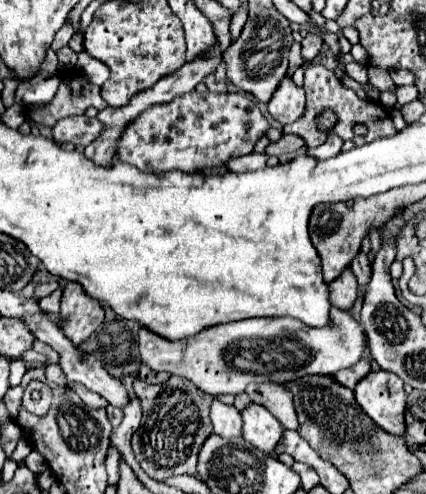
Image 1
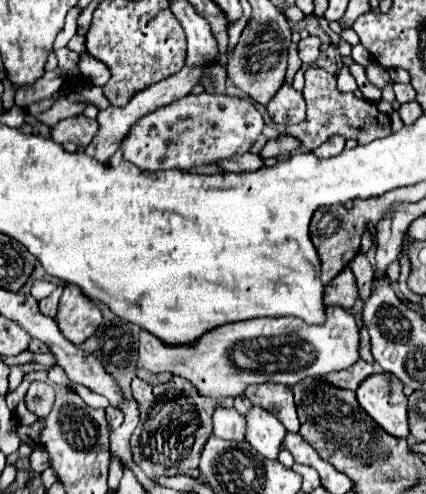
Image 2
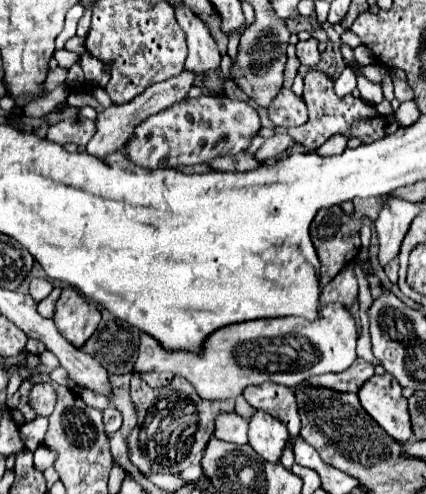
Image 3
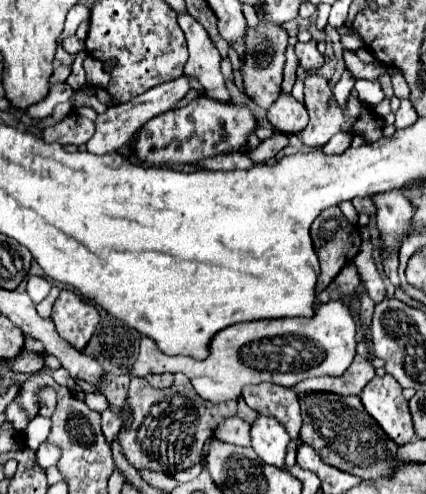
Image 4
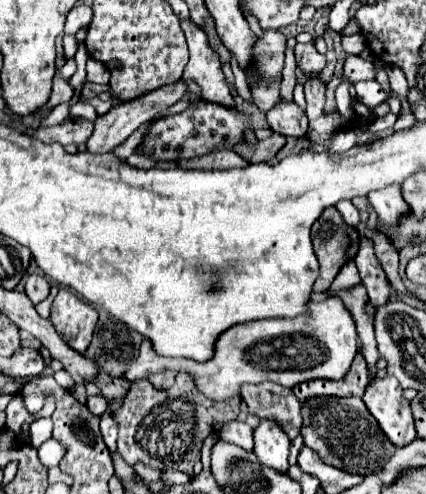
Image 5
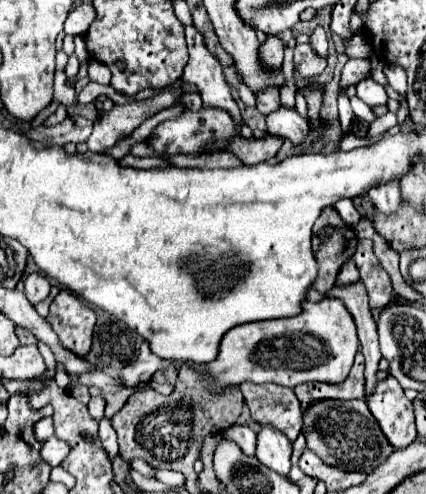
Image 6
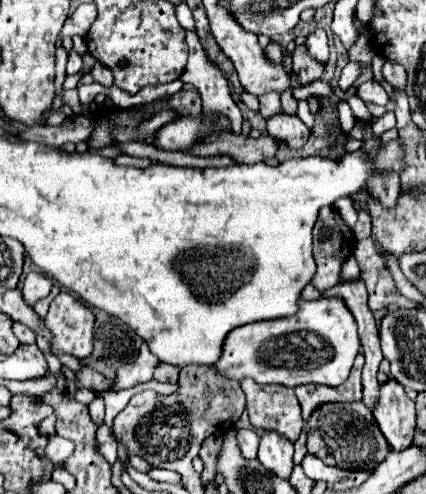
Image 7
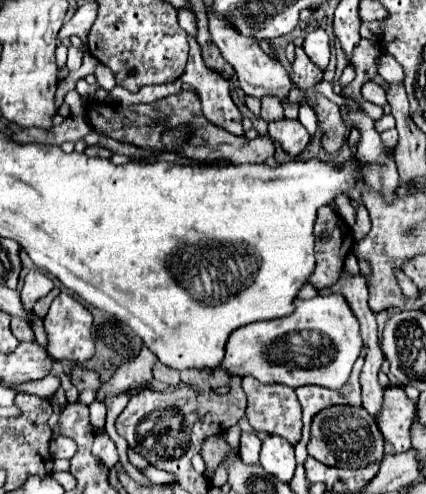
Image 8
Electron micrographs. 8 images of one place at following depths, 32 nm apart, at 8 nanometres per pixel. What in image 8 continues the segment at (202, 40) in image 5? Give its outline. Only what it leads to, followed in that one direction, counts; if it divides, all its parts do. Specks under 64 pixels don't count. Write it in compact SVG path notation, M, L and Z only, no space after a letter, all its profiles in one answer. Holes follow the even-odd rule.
M190 38L190 58L188 58L188 66L184 74L180 76L180 80L194 86L202 102L202 112L212 124L224 128L226 132L234 136L244 134L242 114L230 98L228 82L220 80L220 76L212 76L212 72L204 68L204 60L200 56L200 46L196 38Z

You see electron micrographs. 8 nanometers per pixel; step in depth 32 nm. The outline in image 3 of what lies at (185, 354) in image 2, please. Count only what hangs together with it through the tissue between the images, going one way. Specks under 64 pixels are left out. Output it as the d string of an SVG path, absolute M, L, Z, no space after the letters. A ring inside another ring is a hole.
M338 302L326 304L320 308L320 318L314 322L308 322L304 318L264 318L264 320L252 320L244 324L232 324L228 328L216 330L204 344L204 356L192 356L188 352L164 352L160 344L148 336L140 336L140 354L134 364L134 370L144 374L144 372L172 372L172 374L182 374L186 376L192 386L196 388L200 398L206 400L228 400L236 398L242 394L246 386L252 384L262 384L262 382L274 382L282 386L294 388L302 380L308 380L312 376L320 374L336 374L344 372L354 360L356 360L356 340L358 340L358 330L356 322L350 314L350 310Z

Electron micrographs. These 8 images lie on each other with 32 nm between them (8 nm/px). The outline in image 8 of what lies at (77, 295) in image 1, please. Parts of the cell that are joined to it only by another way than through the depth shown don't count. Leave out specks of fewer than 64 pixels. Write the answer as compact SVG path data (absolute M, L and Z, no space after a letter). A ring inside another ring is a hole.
M60 292L56 296L56 300L52 302L52 306L44 318L44 328L46 328L46 336L48 336L46 350L52 360L58 360L58 362L70 360L76 364L84 364L86 360L90 360L94 356L94 338L90 332L92 314L78 300L74 300L70 294Z

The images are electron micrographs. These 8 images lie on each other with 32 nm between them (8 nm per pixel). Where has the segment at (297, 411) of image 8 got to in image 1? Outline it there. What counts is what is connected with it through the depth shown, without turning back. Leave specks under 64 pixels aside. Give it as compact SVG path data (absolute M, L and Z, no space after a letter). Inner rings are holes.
M276 382L248 384L246 394L252 402L262 404L270 414L274 414L286 430L298 430L298 418L296 418L292 394L288 388Z

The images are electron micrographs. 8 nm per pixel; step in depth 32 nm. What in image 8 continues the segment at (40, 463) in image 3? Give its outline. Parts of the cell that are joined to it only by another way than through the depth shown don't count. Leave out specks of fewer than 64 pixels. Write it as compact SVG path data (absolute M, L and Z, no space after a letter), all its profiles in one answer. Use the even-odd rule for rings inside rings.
M54 436L50 442L49 452L52 459L71 459L76 454L76 442L66 436Z

